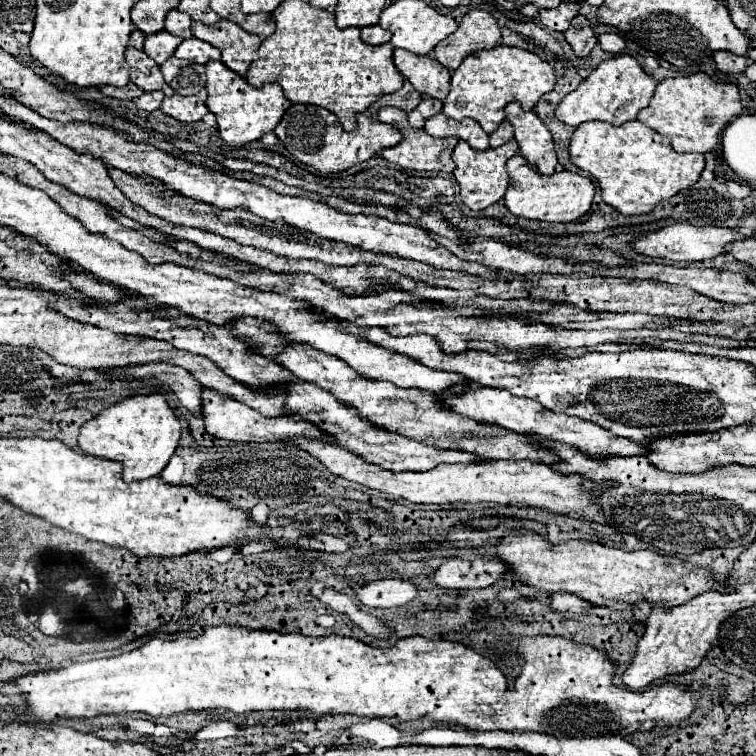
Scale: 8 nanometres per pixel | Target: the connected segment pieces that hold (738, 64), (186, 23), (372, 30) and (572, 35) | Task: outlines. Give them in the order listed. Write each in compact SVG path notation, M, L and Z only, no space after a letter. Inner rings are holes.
M716 51L714 53L714 63L722 73L744 73L750 59L742 57L742 55L728 53L728 51Z
M172 9L168 13L168 17L166 17L166 31L172 33L172 35L178 35L182 39L190 39L192 37L190 25L192 25L192 17L188 17L186 13L180 13L176 9Z
M370 25L370 27L362 29L362 39L368 45L384 45L390 41L390 37L392 37L392 33L384 31L380 25Z
M576 15L572 19L572 23L570 23L568 31L564 33L564 37L572 45L572 49L578 57L586 57L592 51L592 47L598 43L588 19L582 17L582 15Z

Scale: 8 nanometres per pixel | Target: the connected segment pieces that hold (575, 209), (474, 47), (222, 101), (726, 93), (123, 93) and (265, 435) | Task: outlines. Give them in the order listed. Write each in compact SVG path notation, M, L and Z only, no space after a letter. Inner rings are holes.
M516 155L508 161L508 173L510 173L510 185L504 195L506 207L510 209L510 213L526 219L538 219L538 221L550 221L550 223L576 221L584 213L588 213L596 193L596 187L590 177L584 177L566 169L556 171L554 175L542 175L522 155Z
M472 9L468 15L464 15L460 27L456 33L448 35L432 55L450 71L454 71L468 55L490 49L502 43L500 37L500 25L496 19L482 9Z
M222 61L206 63L206 77L208 77L208 81L206 81L206 91L208 91L206 107L216 115L220 137L230 147L242 147L246 143L260 139L264 133L274 131L274 127L280 123L286 109L292 105L284 97L280 85L270 83L270 85L256 89L256 87L248 85L246 79L242 79L232 69L228 69Z
M696 73L658 83L650 105L638 113L638 121L666 135L678 153L708 153L722 137L722 131L742 115L740 93L734 83L716 83L706 73Z
M128 83L124 87L112 87L112 85L106 85L106 87L100 87L100 91L106 95L106 97L114 97L114 99L136 99L140 97L144 91L134 85L134 83Z
M204 389L202 391L202 417L204 417L206 431L210 435L218 437L218 439L264 443L264 441L286 441L288 437L304 435L304 437L324 439L328 443L332 443L332 437L324 437L324 433L320 433L318 429L312 429L312 425L308 425L308 421L294 421L288 415L284 415L284 417L266 417L266 415L246 407L244 403L238 403L236 399L228 397L228 395L222 395L214 389Z

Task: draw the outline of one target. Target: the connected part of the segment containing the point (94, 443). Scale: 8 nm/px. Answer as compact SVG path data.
M152 393L124 399L84 423L78 435L78 447L88 455L120 461L124 465L124 481L132 483L160 475L176 451L178 439L178 417L168 407L164 395Z

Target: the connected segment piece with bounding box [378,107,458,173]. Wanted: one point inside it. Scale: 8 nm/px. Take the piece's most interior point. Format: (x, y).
(418, 151)

